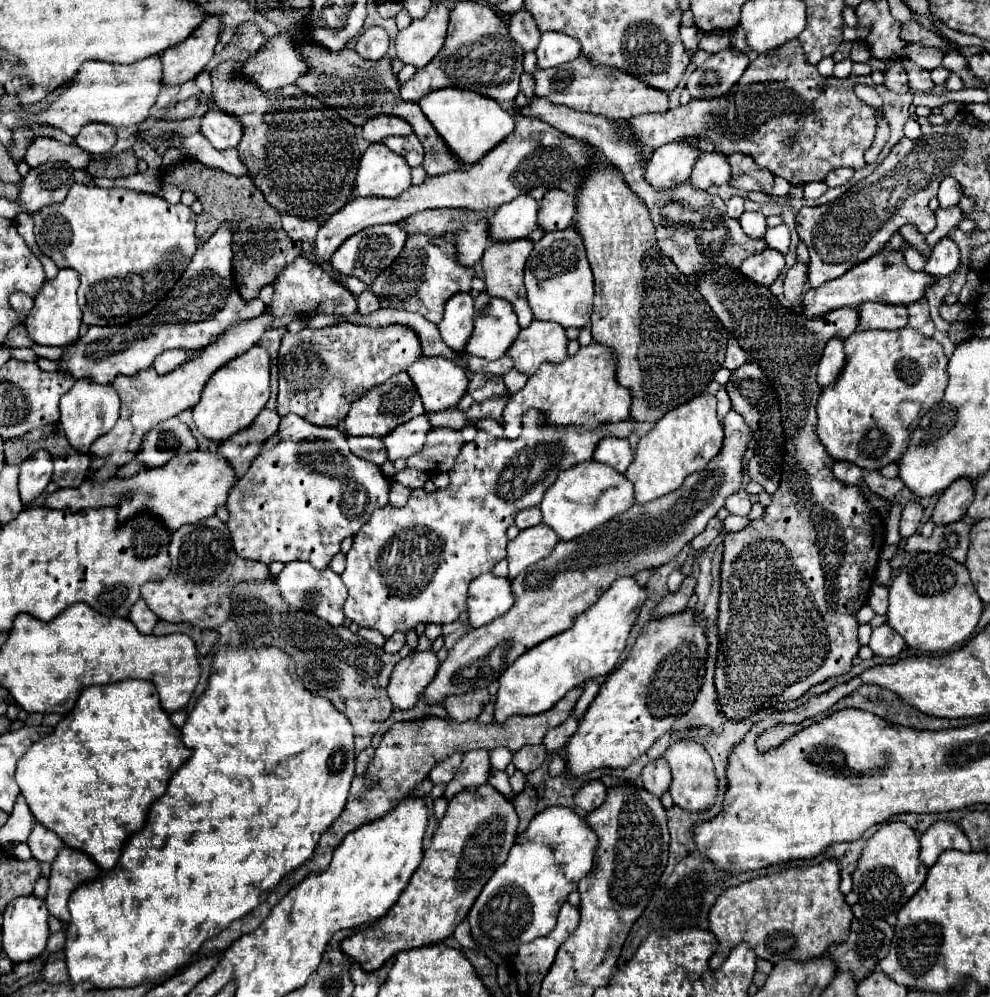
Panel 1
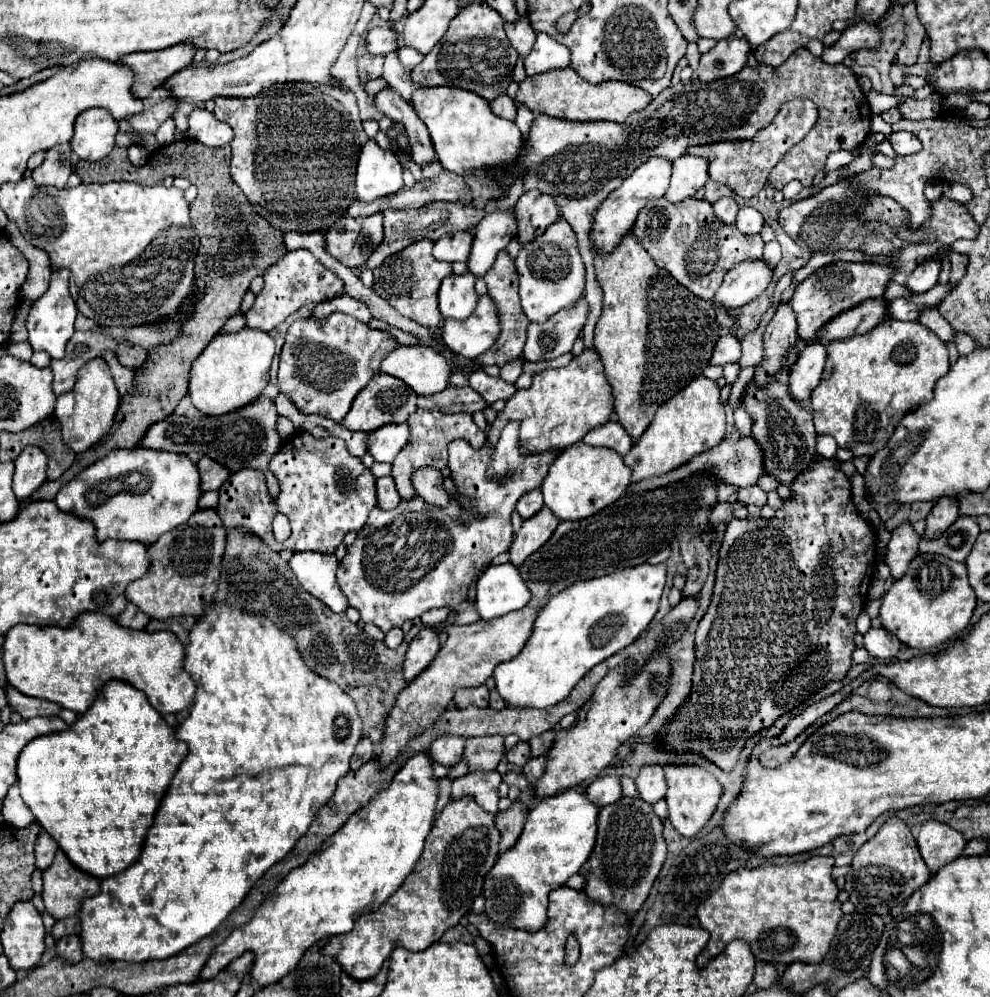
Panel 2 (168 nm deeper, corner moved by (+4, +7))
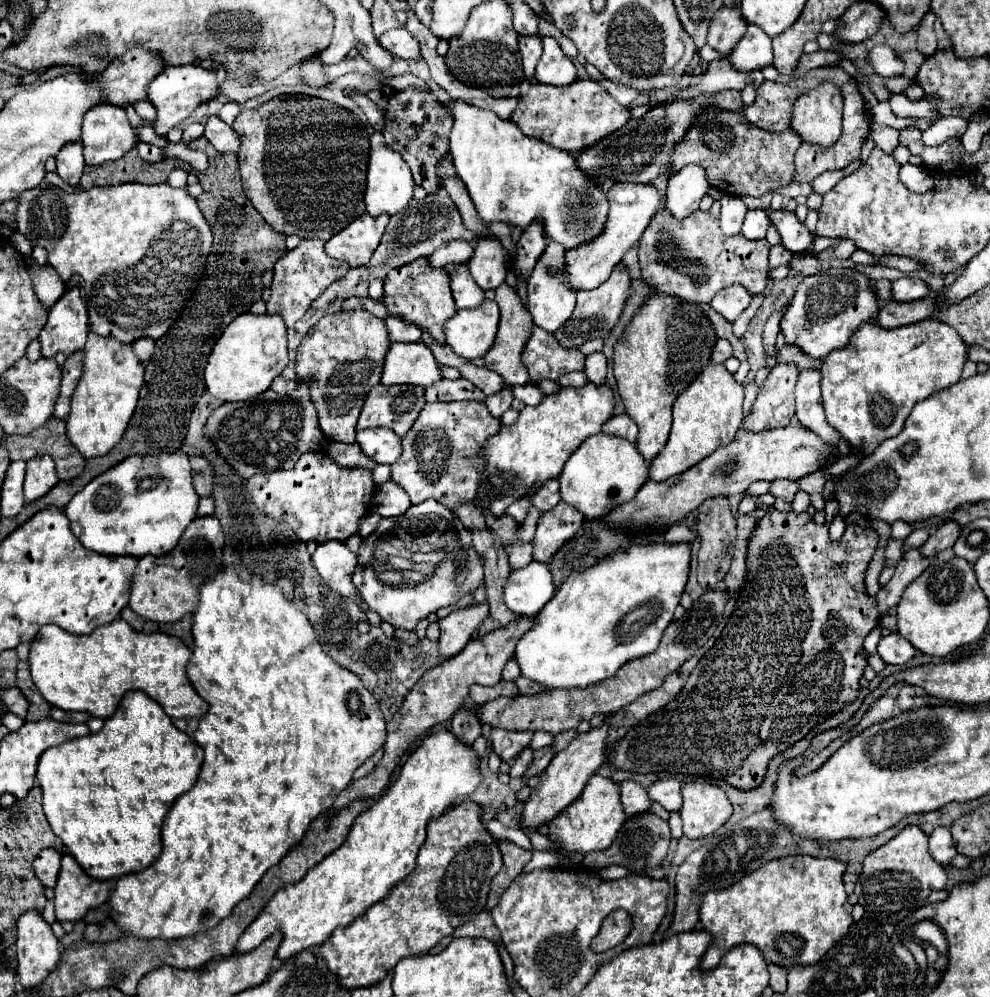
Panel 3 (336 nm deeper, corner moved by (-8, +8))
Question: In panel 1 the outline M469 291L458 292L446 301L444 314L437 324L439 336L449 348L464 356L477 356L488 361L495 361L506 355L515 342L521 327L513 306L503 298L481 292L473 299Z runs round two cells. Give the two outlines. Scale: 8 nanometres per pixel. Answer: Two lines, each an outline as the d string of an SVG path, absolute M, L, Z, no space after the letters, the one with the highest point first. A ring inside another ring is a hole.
M469 291L458 292L446 301L444 314L437 324L439 336L449 348L462 354L475 321L474 301Z
M481 292L474 301L475 321L473 332L463 348L464 356L477 356L488 361L495 361L506 355L510 346L515 342L521 327L518 325L518 317L514 313L513 306L503 298L490 296Z

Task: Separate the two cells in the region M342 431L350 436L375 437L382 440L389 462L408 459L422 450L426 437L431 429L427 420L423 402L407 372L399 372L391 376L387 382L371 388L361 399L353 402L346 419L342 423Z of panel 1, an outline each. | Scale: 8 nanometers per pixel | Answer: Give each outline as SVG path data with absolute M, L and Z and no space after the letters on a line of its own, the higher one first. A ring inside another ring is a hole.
M399 372L391 376L387 382L371 388L361 399L353 402L346 419L342 423L342 431L350 436L384 438L397 426L425 413L423 402L407 372Z
M426 413L394 428L390 435L381 438L389 462L408 459L422 450L426 437L431 429Z

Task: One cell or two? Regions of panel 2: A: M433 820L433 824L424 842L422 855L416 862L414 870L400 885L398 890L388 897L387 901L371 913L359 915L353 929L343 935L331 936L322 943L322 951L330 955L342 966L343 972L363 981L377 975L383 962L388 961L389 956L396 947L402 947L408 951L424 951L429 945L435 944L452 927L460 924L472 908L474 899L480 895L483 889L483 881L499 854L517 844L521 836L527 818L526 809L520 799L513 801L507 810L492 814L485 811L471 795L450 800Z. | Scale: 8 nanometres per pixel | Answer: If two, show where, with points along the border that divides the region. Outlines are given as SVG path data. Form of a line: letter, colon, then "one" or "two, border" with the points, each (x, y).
A: two, border (495, 814), (494, 824), (500, 834), (499, 853)

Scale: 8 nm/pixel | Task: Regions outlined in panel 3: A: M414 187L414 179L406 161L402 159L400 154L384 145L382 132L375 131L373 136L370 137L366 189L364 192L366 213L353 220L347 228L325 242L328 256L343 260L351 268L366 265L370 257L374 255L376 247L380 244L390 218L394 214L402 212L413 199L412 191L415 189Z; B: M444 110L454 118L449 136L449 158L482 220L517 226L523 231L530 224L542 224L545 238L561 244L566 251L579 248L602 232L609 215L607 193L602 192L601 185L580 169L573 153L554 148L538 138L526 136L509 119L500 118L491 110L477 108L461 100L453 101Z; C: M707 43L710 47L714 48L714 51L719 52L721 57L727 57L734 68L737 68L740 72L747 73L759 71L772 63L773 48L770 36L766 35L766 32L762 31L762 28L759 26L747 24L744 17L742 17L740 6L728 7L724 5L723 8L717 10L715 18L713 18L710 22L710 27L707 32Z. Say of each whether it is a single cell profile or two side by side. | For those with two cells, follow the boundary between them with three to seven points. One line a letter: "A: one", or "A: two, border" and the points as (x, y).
A: two, border (366, 213), (373, 216), (387, 213), (391, 216)
B: one
C: two, border (748, 24), (745, 32), (728, 56)

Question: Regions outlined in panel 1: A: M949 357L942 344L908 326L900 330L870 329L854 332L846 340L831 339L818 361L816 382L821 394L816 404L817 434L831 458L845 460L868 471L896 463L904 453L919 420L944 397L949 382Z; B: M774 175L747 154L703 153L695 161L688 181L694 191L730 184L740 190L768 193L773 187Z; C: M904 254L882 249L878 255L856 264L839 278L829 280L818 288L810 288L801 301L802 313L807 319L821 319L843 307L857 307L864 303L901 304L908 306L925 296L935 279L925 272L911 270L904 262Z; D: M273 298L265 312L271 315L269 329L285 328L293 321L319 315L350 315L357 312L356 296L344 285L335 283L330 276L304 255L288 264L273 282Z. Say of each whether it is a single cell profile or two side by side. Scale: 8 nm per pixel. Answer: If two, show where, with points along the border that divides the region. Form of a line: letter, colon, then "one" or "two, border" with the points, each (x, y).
A: two, border (843, 341), (843, 367), (835, 380), (821, 389)
B: two, border (726, 155), (726, 162), (730, 168), (730, 177), (727, 183)
C: one
D: one

